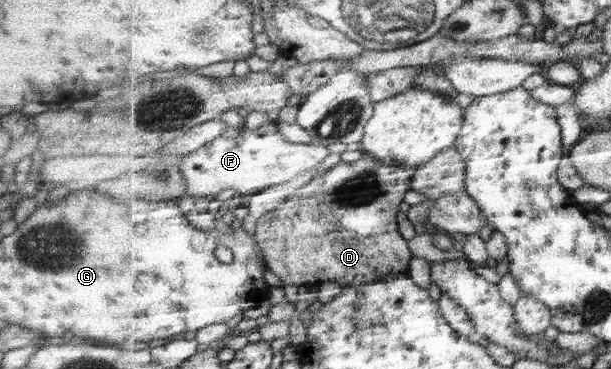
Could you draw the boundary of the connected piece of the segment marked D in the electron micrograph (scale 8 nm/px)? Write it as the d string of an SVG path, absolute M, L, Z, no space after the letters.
M374 157L360 158L356 162L338 162L327 173L304 185L296 195L278 207L276 211L264 215L256 229L256 239L266 255L269 270L279 279L279 286L320 284L334 281L345 286L359 286L383 279L388 274L408 272L413 258L409 241L404 239L398 227L398 213L404 202L404 193L411 189L412 176L418 167L386 165Z

